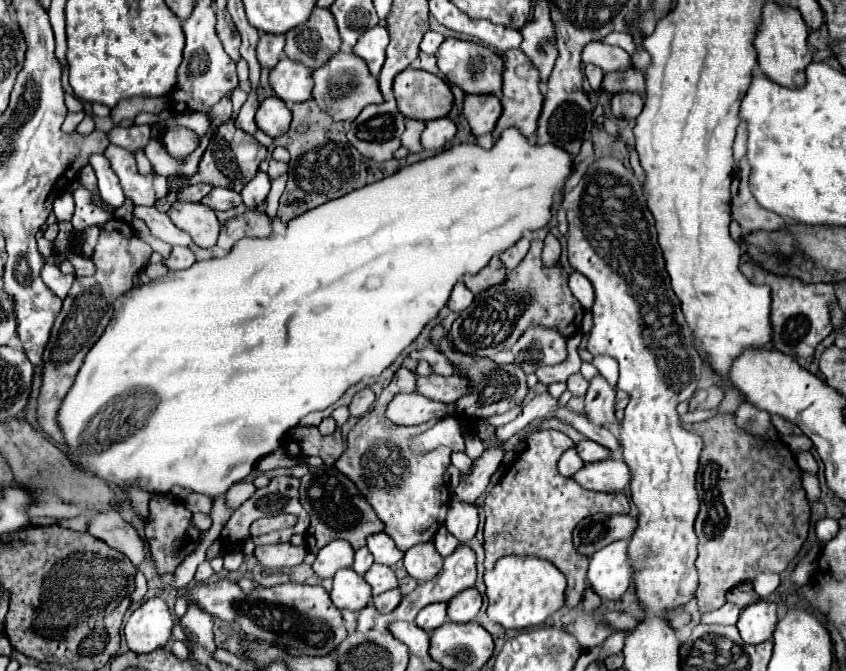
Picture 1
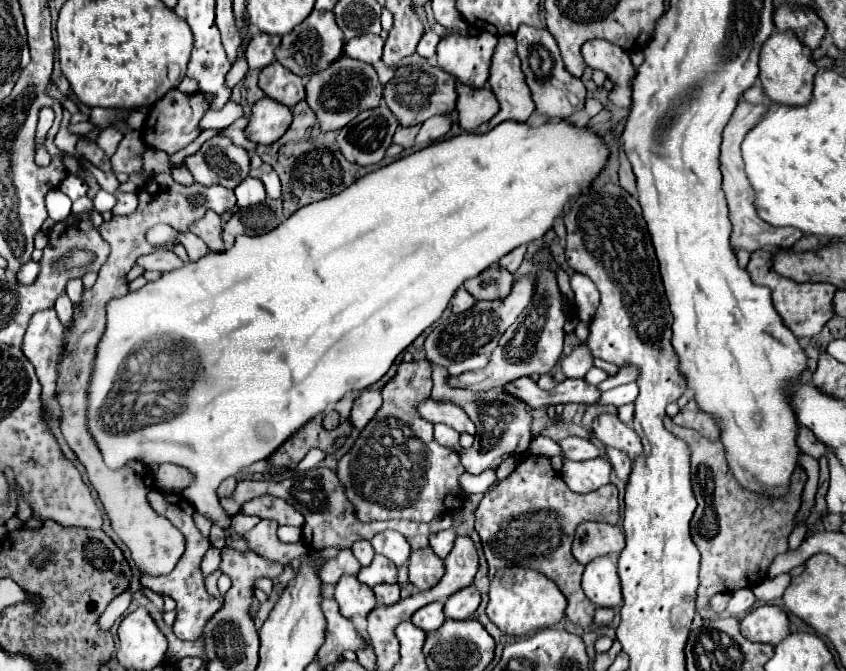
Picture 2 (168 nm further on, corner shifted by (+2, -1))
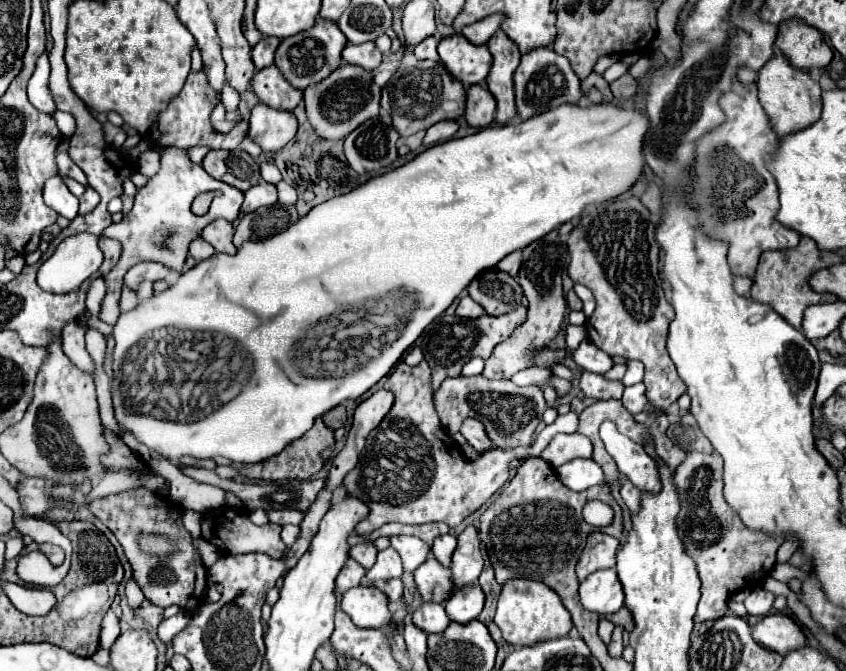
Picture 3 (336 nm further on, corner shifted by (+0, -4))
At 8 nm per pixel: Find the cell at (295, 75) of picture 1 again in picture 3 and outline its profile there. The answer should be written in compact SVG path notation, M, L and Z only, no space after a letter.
M276 65L260 69L252 77L250 85L264 105L278 111L292 111L302 99L302 91L290 87L290 83L284 79Z

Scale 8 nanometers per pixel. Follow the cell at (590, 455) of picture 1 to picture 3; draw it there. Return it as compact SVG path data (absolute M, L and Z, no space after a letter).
M580 433L556 435L542 453L542 459L546 459L554 467L562 465L570 459L576 459L576 457L584 457L584 459L592 457L592 443L590 443L590 439L586 439Z

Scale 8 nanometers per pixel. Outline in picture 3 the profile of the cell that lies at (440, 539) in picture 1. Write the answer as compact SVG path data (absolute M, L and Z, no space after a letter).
M440 535L434 539L434 545L432 545L432 555L444 565L444 567L450 567L450 559L452 559L452 553L456 549L456 537L454 535Z

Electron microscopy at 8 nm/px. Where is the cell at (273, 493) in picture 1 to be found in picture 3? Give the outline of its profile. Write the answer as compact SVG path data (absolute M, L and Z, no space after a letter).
M282 509L282 511L266 511L270 521L276 523L276 525L286 525L286 523L292 523L296 525L298 521L302 521L302 511L298 509Z

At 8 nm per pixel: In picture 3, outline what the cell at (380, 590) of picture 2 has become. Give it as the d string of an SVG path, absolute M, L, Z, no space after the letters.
M388 579L388 581L374 581L370 583L376 589L380 589L382 593L388 595L390 601L398 601L402 597L402 581L400 579Z

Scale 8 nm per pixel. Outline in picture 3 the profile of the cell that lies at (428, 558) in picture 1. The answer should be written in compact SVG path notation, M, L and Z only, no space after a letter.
M432 555L430 559L426 559L426 563L422 563L414 571L414 577L416 577L416 585L424 601L442 603L450 597L454 589L450 569L444 569Z

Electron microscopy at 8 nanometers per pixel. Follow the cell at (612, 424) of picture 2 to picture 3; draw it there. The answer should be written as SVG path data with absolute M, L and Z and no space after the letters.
M610 421L600 425L600 437L606 445L606 451L614 457L620 473L624 473L634 487L638 487L642 493L658 493L662 489L658 463L644 451L640 443L634 443L622 435Z

